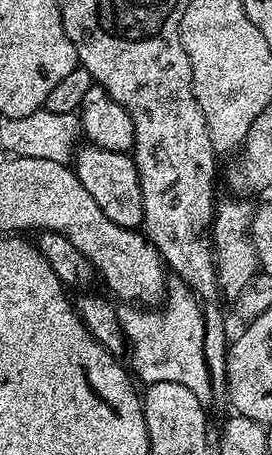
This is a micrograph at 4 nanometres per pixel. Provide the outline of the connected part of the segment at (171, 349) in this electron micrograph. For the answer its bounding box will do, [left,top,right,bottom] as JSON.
[118,281,213,404]

